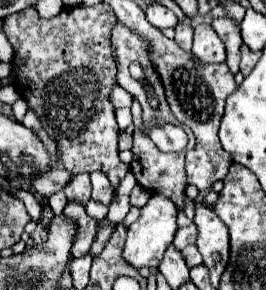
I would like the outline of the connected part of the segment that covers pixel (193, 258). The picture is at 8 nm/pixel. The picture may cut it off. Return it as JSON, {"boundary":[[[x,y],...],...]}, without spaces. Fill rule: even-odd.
{"boundary":[[[191,244],[191,246],[183,248],[183,250],[181,250],[181,254],[185,256],[185,262],[187,262],[187,266],[189,266],[189,268],[193,268],[193,266],[201,264],[201,254],[199,254],[199,250],[197,250],[197,246],[195,246],[195,244]]]}

